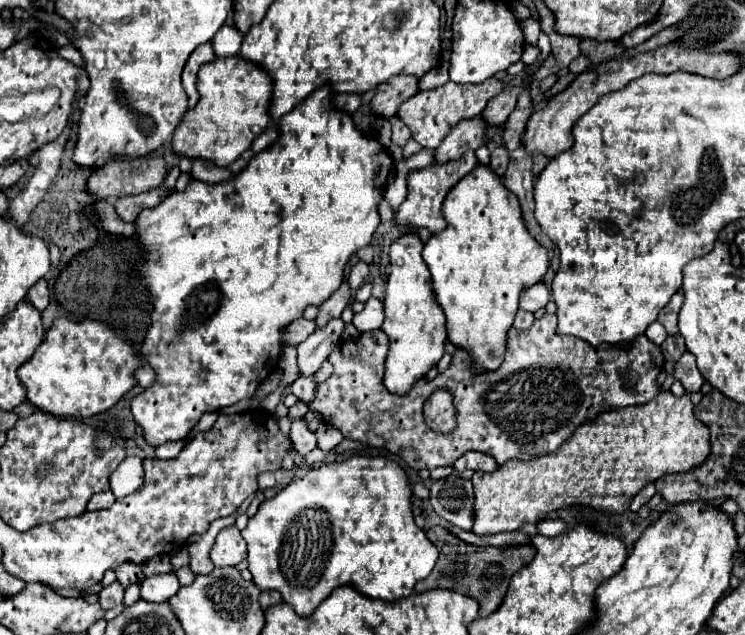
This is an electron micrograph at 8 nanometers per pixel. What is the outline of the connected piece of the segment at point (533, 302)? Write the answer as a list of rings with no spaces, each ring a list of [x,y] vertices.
[[[536,283],[534,287],[530,287],[528,291],[522,293],[522,299],[520,299],[520,309],[524,311],[538,311],[542,307],[546,307],[550,299],[550,291],[546,289],[544,283]]]

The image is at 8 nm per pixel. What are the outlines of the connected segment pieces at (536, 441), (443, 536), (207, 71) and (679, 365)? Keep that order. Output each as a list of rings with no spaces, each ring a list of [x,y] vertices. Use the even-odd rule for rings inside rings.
[[[546,313],[542,319],[536,319],[528,329],[508,331],[506,357],[502,365],[492,373],[474,375],[470,369],[470,357],[464,349],[456,349],[450,367],[432,381],[420,379],[406,395],[392,395],[384,383],[384,361],[388,353],[388,339],[382,329],[360,333],[356,341],[342,341],[330,355],[334,373],[318,385],[318,395],[312,401],[310,409],[320,413],[326,423],[340,429],[346,439],[362,441],[376,449],[386,449],[406,461],[412,469],[436,469],[442,465],[454,465],[458,457],[466,451],[480,451],[496,459],[498,465],[520,459],[520,455],[542,457],[558,449],[568,435],[572,435],[580,425],[594,421],[604,411],[622,409],[628,405],[644,405],[660,393],[658,373],[664,369],[662,349],[648,341],[646,335],[640,335],[628,351],[616,345],[592,347],[576,337],[566,337],[556,333],[556,315]],[[436,389],[448,389],[456,399],[456,429],[452,433],[436,433],[424,423],[422,405]]]
[[[432,527],[426,535],[436,545],[440,557],[438,557],[438,563],[432,569],[432,573],[416,585],[416,593],[426,593],[430,589],[458,591],[462,595],[474,597],[480,603],[480,617],[486,617],[486,615],[490,615],[492,611],[496,611],[500,607],[512,575],[520,567],[528,565],[534,559],[534,553],[536,553],[532,545],[522,545],[522,547],[514,547],[514,549],[474,547],[474,545],[462,543],[458,537],[450,535],[444,527]],[[450,579],[454,583],[450,583]]]
[[[222,57],[204,65],[198,73],[198,103],[190,109],[172,137],[172,151],[178,157],[202,159],[216,167],[234,163],[252,141],[268,127],[268,107],[272,97],[272,81],[258,65],[242,57]]]
[[[688,351],[676,361],[674,371],[672,371],[672,377],[676,381],[680,381],[688,393],[700,391],[700,387],[704,383],[704,377],[700,375],[700,371],[696,367],[696,357],[692,353],[688,353]]]

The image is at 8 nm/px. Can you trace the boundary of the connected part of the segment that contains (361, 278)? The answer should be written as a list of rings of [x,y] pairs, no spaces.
[[[358,261],[358,263],[350,269],[350,273],[348,273],[348,283],[350,283],[352,289],[356,291],[356,289],[366,281],[366,277],[368,277],[368,265],[366,265],[364,261]]]

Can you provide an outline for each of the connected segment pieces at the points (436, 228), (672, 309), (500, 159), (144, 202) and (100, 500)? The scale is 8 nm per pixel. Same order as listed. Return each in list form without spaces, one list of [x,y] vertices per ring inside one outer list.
[[[468,151],[458,161],[450,161],[446,165],[430,165],[430,167],[422,169],[422,171],[410,173],[408,175],[408,197],[400,205],[400,209],[396,211],[396,225],[408,225],[412,229],[426,227],[430,233],[440,233],[442,229],[446,229],[446,219],[442,215],[442,203],[444,203],[448,191],[462,177],[466,177],[468,173],[472,173],[476,165],[478,165],[476,155],[472,151]]]
[[[678,291],[678,293],[674,293],[674,297],[670,299],[670,303],[658,315],[658,321],[664,325],[664,329],[670,335],[678,333],[678,313],[680,313],[682,303],[684,303],[684,295],[682,295],[682,291]]]
[[[498,145],[494,151],[492,151],[492,155],[490,155],[490,169],[498,175],[498,177],[502,177],[504,175],[504,171],[506,171],[506,167],[508,167],[508,151],[502,147],[502,145]]]
[[[162,185],[162,187],[156,187],[156,189],[152,189],[152,191],[140,193],[140,195],[122,197],[122,199],[118,199],[118,201],[116,201],[114,209],[116,209],[116,213],[120,215],[120,219],[122,219],[122,221],[132,223],[132,221],[138,217],[138,213],[140,213],[142,209],[156,207],[156,205],[162,201],[162,193],[168,193],[164,185]]]
[[[104,491],[104,493],[96,493],[92,495],[92,499],[88,501],[88,511],[98,511],[98,509],[108,509],[112,503],[114,503],[114,495],[112,491]]]

